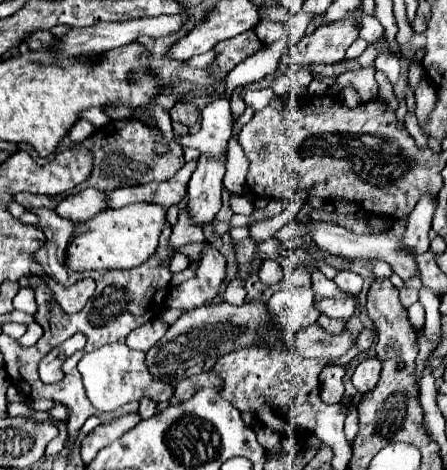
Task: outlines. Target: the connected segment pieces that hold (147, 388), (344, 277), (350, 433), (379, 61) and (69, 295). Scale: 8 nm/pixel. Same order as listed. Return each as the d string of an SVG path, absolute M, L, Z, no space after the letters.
M125 343L105 345L91 353L85 353L79 361L79 371L83 375L87 397L99 411L115 411L129 401L141 401L145 397L155 403L167 403L173 395L173 385L159 383L153 379L145 363L145 353L133 351Z
M341 271L335 275L333 279L337 283L337 287L343 291L343 293L349 293L349 295L357 295L363 287L363 279L361 275L353 273L353 271Z
M349 409L349 415L345 419L345 437L353 441L355 435L357 435L357 409Z
M391 51L381 53L375 59L375 67L385 73L385 77L391 81L391 85L395 85L399 81L399 59Z
M43 275L43 277L45 277L45 281L47 281L47 285L49 285L49 289L53 291L53 297L57 299L59 307L61 307L65 313L69 313L69 315L81 311L81 309L85 307L87 299L89 299L89 297L93 295L93 291L95 291L95 281L93 281L93 279L81 279L81 281L77 281L77 283L67 291L65 287L57 285L57 281L51 279L49 275Z

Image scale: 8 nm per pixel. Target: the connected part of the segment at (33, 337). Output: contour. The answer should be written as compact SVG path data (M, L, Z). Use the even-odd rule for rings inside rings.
M29 323L29 325L27 325L27 333L25 333L23 337L19 337L19 343L25 345L25 347L35 345L35 343L41 339L41 335L43 335L41 325L37 325L37 323Z

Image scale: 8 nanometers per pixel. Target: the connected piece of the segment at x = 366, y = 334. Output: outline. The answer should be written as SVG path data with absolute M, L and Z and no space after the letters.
M363 329L357 337L357 345L361 351L369 351L373 341L375 341L375 329Z

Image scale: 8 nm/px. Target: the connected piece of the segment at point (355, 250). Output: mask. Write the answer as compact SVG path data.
M399 217L395 219L393 227L389 233L379 233L379 235L357 235L353 231L347 231L345 227L337 225L337 223L319 223L311 229L311 239L319 245L319 249L327 251L327 253L333 253L333 255L341 255L341 257L347 257L347 259L381 259L381 261L387 261L393 271L401 277L401 279L407 279L411 275L417 275L417 263L413 261L413 257L407 257L407 251L403 251L403 233L405 233L405 225L407 225L407 217Z

